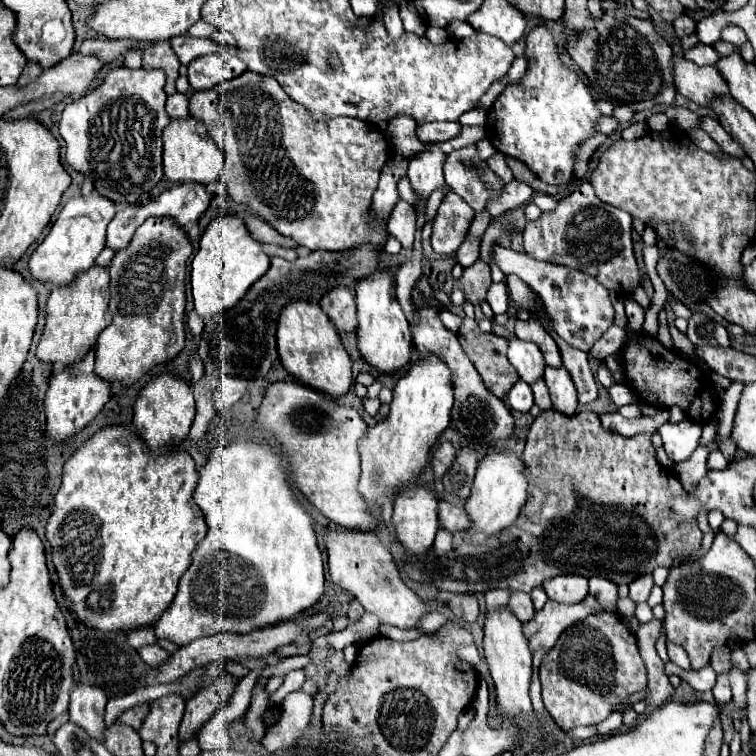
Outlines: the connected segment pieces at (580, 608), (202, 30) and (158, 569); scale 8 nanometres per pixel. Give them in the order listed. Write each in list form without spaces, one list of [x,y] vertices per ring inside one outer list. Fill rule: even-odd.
[[[546,601],[546,605],[540,611],[536,611],[536,615],[530,621],[522,623],[522,631],[528,639],[530,651],[546,653],[548,649],[552,649],[552,645],[568,625],[582,621],[592,613],[596,611],[580,603],[560,605],[556,601]]]
[[[202,19],[198,21],[198,23],[194,23],[192,27],[190,27],[190,31],[188,31],[188,35],[190,37],[212,37],[212,33],[214,33],[214,29],[212,29],[212,25],[208,25],[208,23],[204,23]]]
[[[120,425],[100,429],[92,439],[88,439],[66,461],[62,483],[60,483],[60,489],[56,491],[56,497],[54,497],[54,511],[52,511],[52,515],[48,519],[48,525],[46,525],[46,537],[48,537],[50,547],[52,547],[52,563],[54,563],[56,573],[58,573],[58,583],[60,583],[60,587],[64,591],[66,607],[74,613],[78,623],[84,623],[90,629],[128,633],[128,631],[138,629],[138,627],[154,625],[162,617],[162,613],[170,607],[170,603],[172,603],[172,599],[174,599],[174,595],[178,591],[180,577],[190,567],[192,551],[206,537],[204,515],[202,515],[202,511],[198,509],[198,505],[194,503],[194,497],[192,497],[196,485],[198,485],[198,473],[194,469],[194,459],[182,447],[174,447],[174,449],[162,453],[162,457],[156,459],[156,457],[150,455],[148,447],[142,443],[142,439],[134,431],[130,431],[126,427],[120,427]]]

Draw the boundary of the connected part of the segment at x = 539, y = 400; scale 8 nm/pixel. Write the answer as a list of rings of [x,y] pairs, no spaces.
[[[544,381],[532,385],[532,391],[534,391],[534,405],[538,405],[540,409],[552,409],[552,401],[548,397],[548,387],[544,385]]]

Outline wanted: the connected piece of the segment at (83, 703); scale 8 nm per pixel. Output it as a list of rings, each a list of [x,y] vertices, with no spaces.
[[[76,683],[70,697],[70,721],[84,729],[92,739],[104,743],[106,695],[98,687]]]

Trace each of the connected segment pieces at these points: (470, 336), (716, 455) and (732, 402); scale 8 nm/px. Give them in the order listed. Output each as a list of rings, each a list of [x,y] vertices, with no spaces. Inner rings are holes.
[[[464,319],[464,325],[458,331],[458,339],[476,371],[480,373],[484,385],[496,395],[504,397],[512,385],[520,379],[516,369],[506,357],[508,339],[494,333],[482,333],[474,319]],[[514,373],[514,375],[512,375]]]
[[[710,451],[706,465],[708,465],[708,469],[724,469],[724,467],[728,467],[728,461],[724,459],[724,455],[720,451]]]
[[[732,382],[731,385],[725,390],[723,401],[721,402],[717,412],[717,417],[719,419],[717,435],[720,439],[728,437],[731,434],[734,416],[743,388],[743,383]]]

